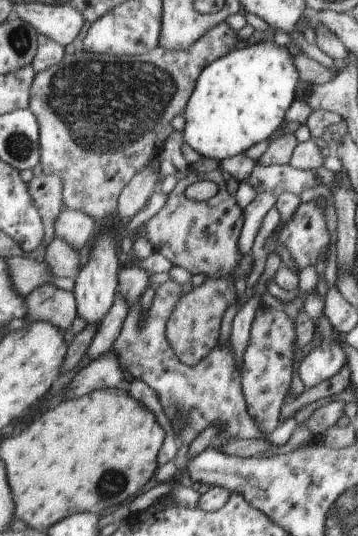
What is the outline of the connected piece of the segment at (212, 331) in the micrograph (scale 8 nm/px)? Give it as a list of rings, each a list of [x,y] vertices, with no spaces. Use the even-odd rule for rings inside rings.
[[[217,168],[210,173],[193,173],[178,178],[164,207],[143,226],[144,237],[152,244],[155,252],[164,255],[173,266],[186,269],[191,275],[202,273],[206,276],[200,290],[194,288],[190,293],[181,295],[170,319],[166,321],[165,335],[168,343],[185,365],[200,363],[219,345],[223,316],[227,308],[237,302],[236,279],[232,279],[232,271],[244,257],[238,251],[243,223],[244,211],[237,204],[236,195],[228,192],[227,181]],[[202,180],[214,182],[219,187],[218,193],[208,201],[188,199],[185,195],[187,187]]]

